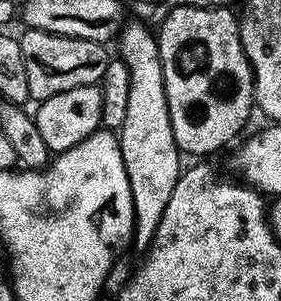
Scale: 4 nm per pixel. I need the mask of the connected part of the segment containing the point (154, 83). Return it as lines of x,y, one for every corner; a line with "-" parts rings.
129,21
118,35
120,42
119,61
128,66
130,72
130,101
126,104
126,120
122,120
118,137
123,164
126,166
127,179
130,180
131,196
134,199
135,228
132,231
132,246
138,252
148,249
153,242
154,232
158,223
170,202
171,193
182,173
180,166
181,151
178,150
173,136
173,126
170,124
170,112
166,104
166,84
162,76
162,64
160,63
160,43
157,35
152,34
140,22

